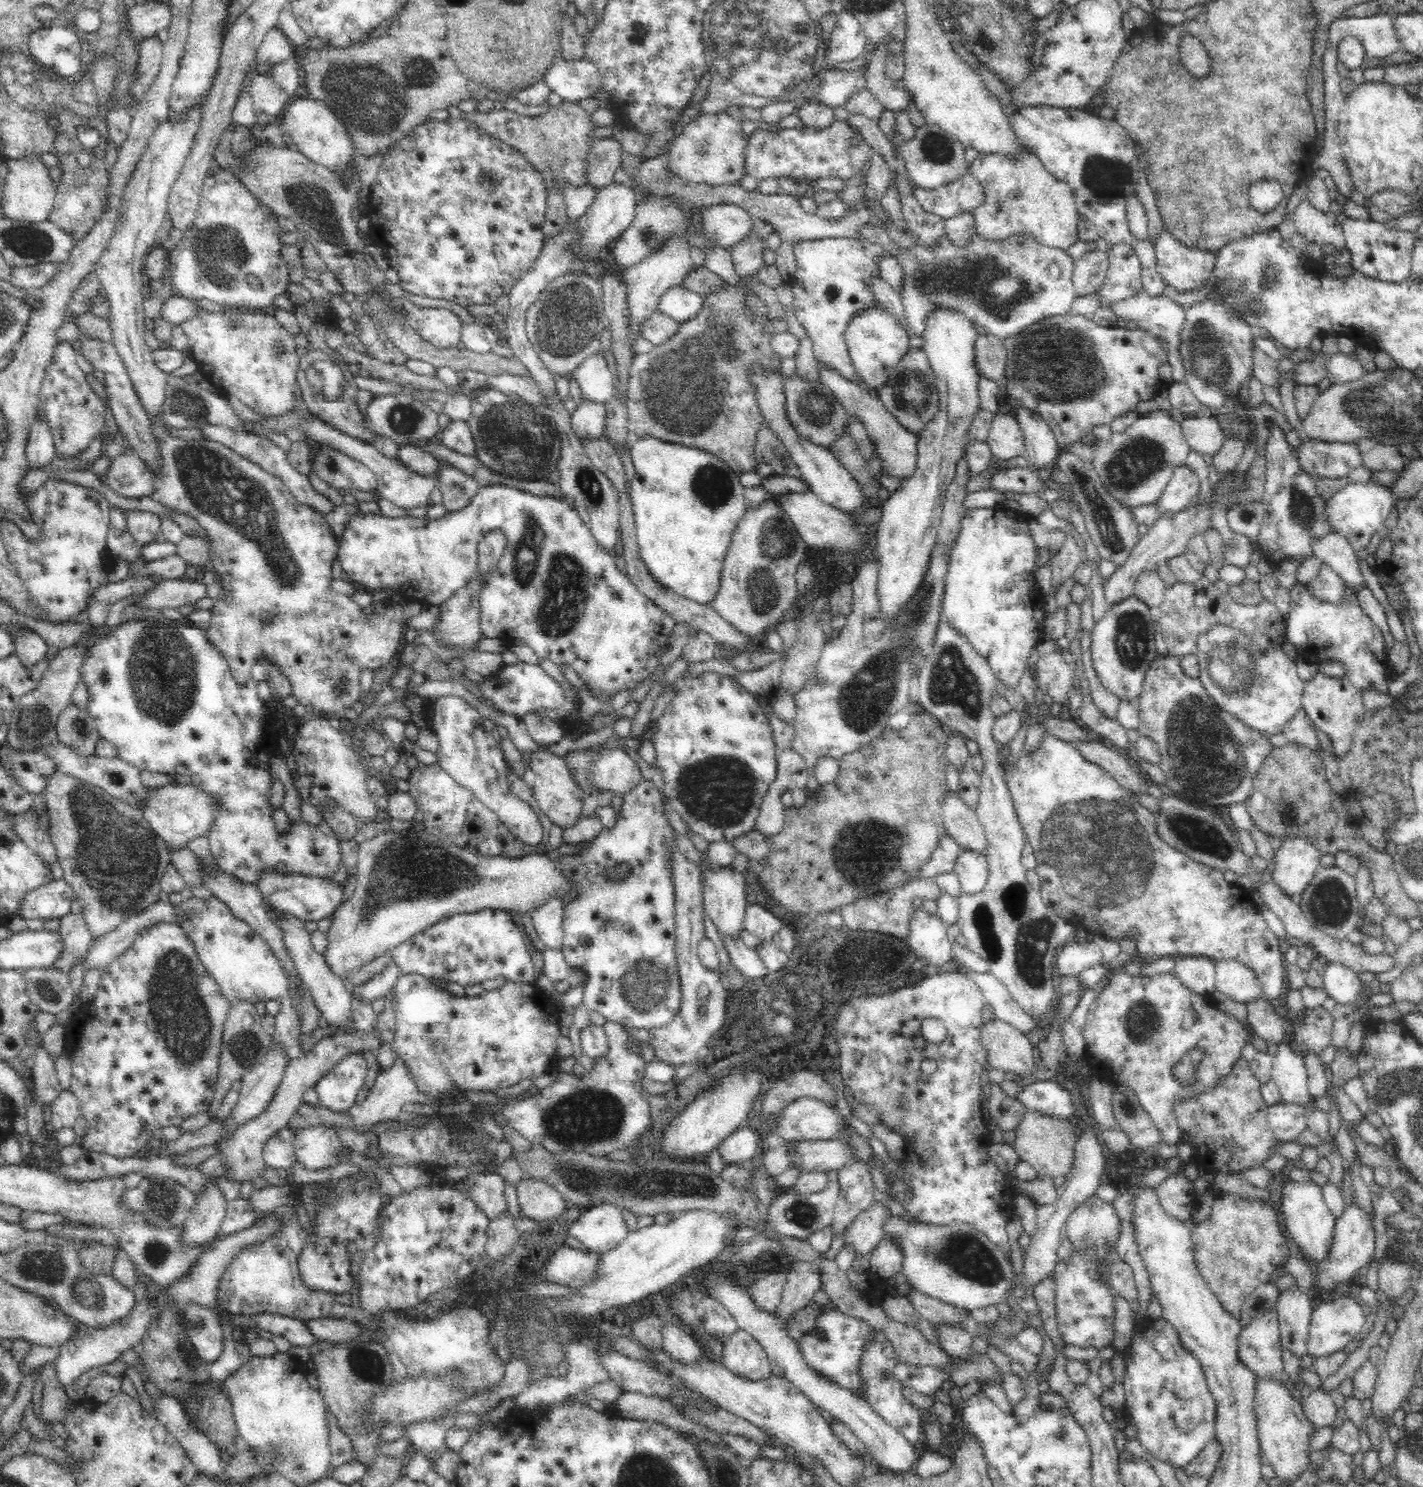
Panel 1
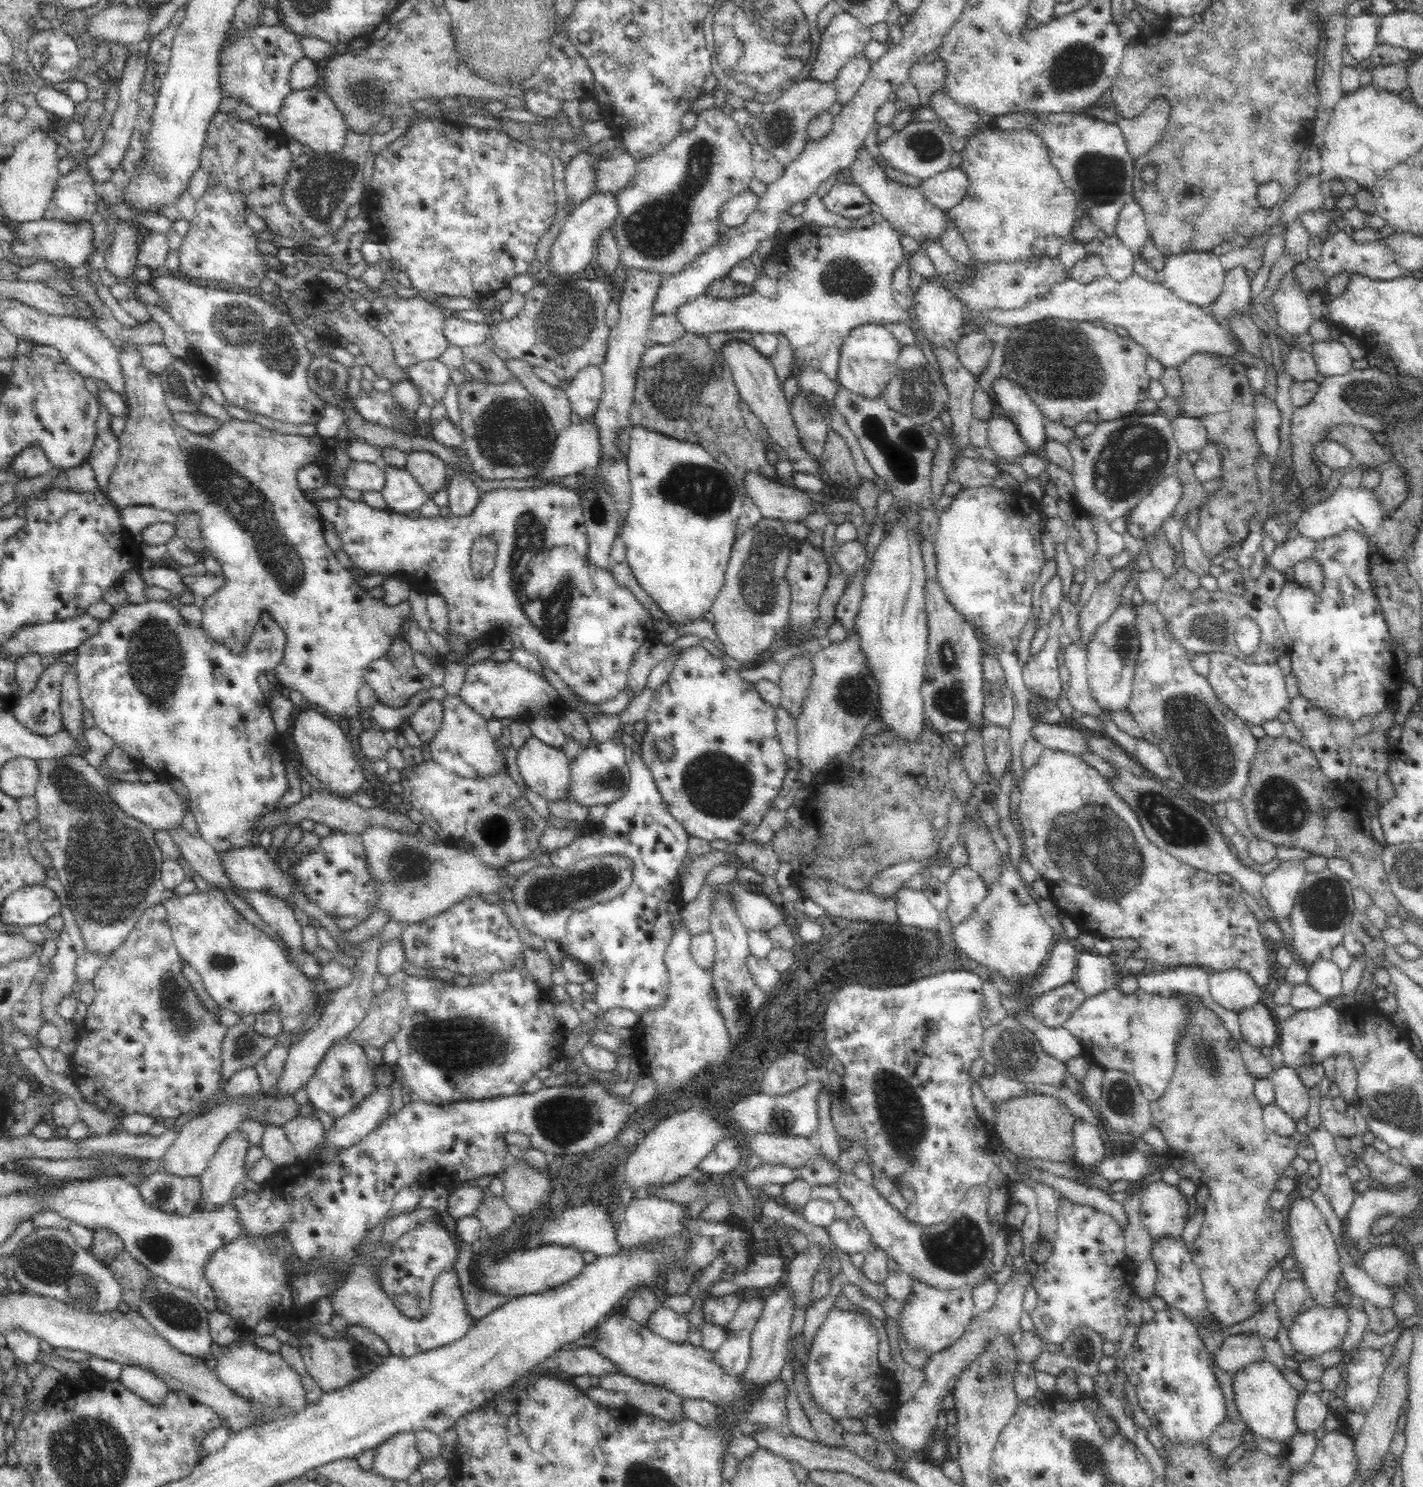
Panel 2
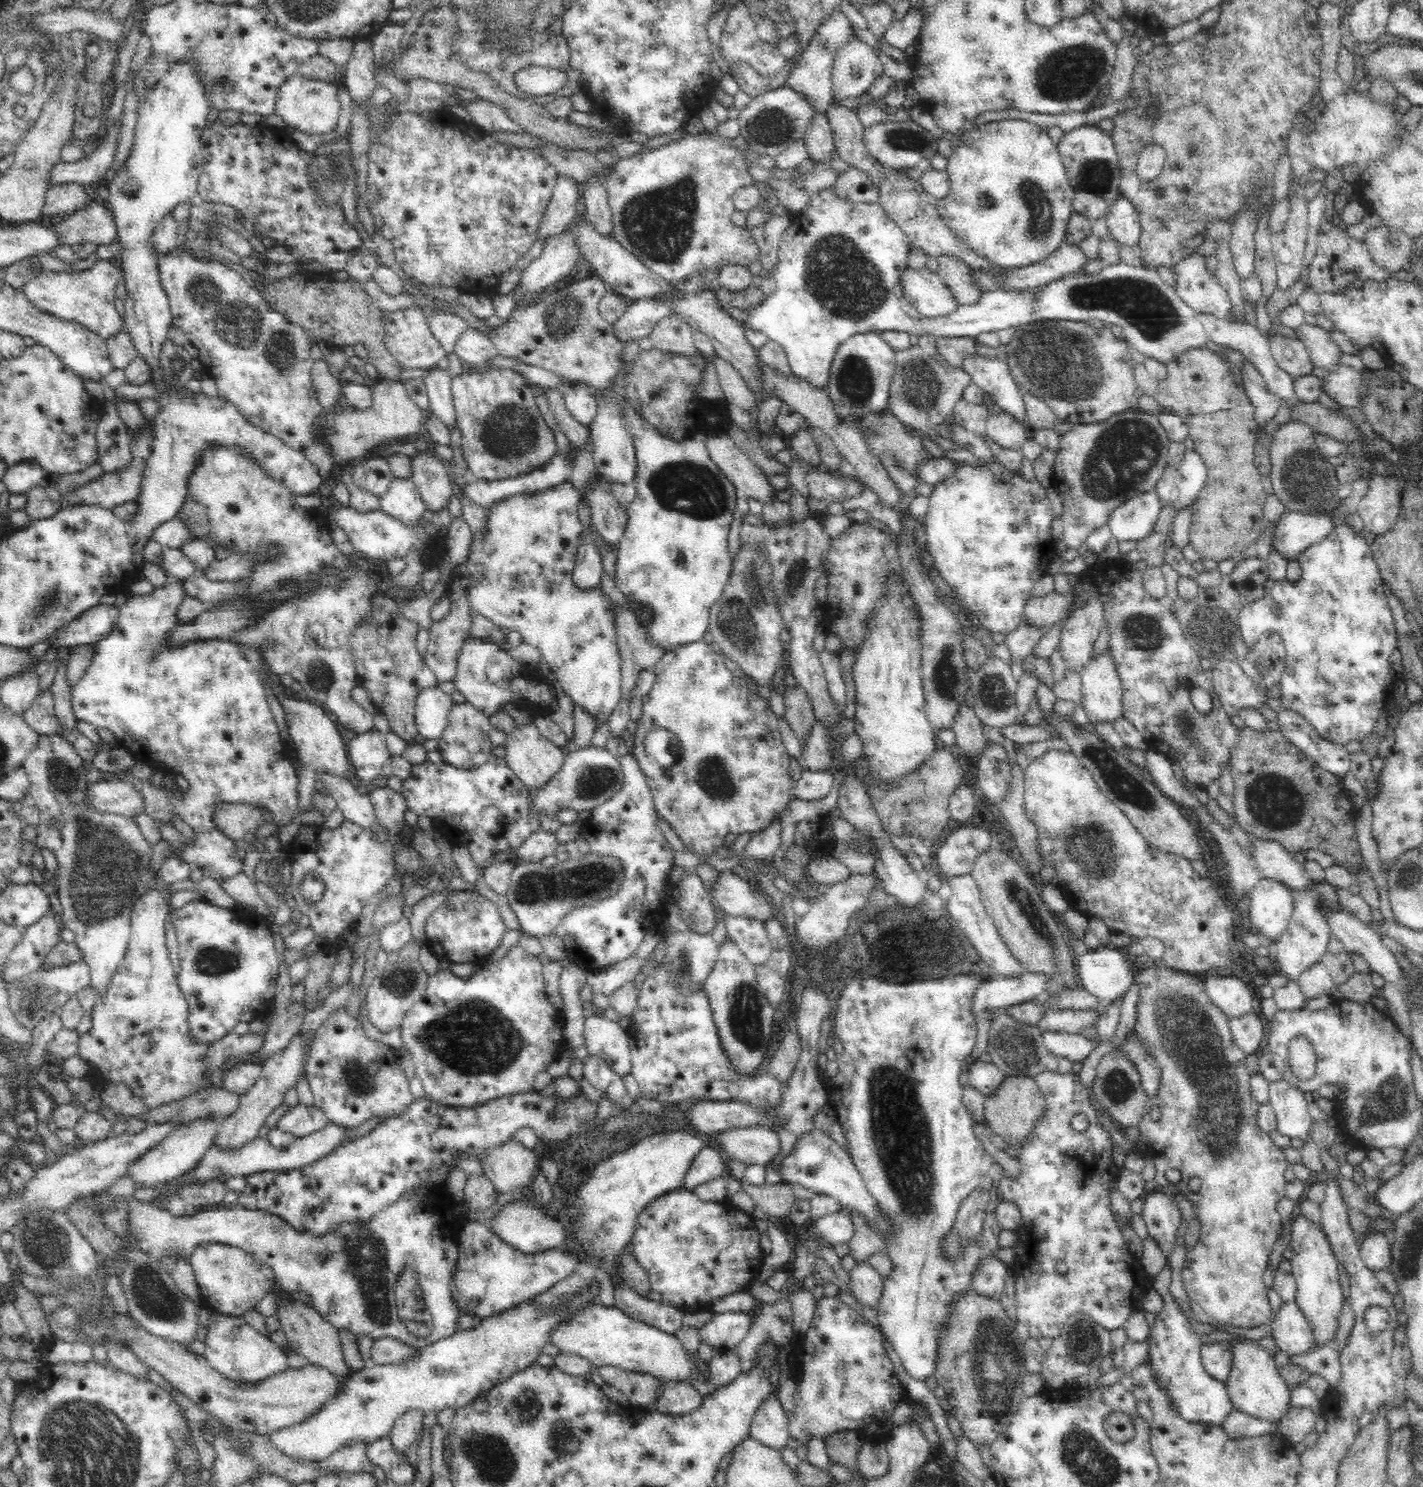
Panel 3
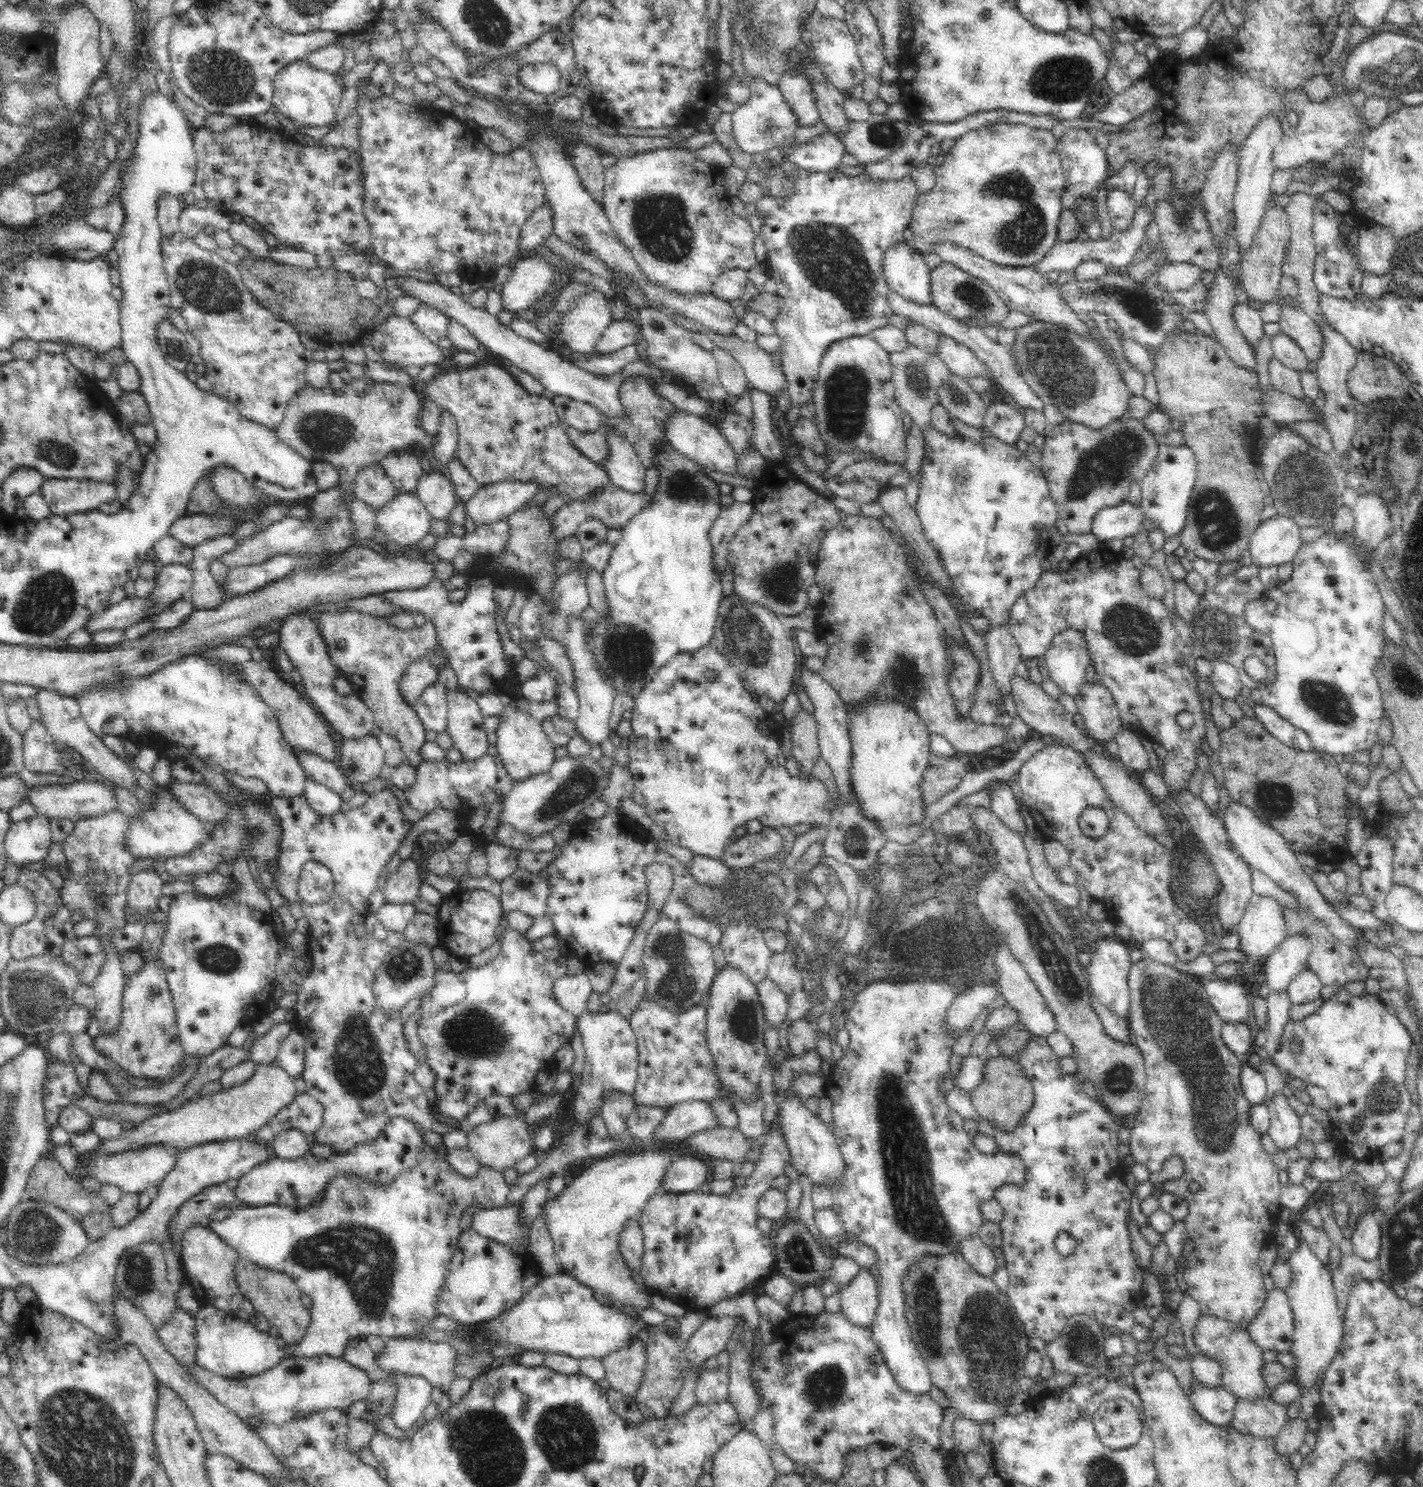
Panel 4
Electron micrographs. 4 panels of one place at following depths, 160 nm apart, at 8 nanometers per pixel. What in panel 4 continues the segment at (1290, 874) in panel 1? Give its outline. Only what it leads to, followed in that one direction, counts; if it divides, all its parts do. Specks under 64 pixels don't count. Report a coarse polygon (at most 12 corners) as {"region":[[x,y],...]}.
{"region":[[1253,894],[1235,930],[1257,967],[1286,939],[1281,908]]}

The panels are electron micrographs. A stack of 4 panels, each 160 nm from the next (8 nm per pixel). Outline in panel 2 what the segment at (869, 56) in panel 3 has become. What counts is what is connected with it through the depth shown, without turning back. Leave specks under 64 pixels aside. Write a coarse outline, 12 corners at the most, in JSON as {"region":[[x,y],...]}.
{"region":[[862,51],[842,65],[833,80],[837,102],[858,92],[872,59]]}

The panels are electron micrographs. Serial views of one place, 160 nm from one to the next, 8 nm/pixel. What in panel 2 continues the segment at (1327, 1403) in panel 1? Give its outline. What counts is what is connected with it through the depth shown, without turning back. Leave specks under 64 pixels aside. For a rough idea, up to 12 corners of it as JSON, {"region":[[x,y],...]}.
{"region":[[1316,1393],[1296,1402],[1296,1433],[1313,1433],[1330,1413]]}

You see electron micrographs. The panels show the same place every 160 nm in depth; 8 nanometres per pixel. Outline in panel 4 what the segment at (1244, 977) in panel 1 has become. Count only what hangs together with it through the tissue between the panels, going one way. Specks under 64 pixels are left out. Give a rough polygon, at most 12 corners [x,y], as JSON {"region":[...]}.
{"region":[[1240,979],[1202,980],[1220,1020],[1244,1023],[1250,1016]]}

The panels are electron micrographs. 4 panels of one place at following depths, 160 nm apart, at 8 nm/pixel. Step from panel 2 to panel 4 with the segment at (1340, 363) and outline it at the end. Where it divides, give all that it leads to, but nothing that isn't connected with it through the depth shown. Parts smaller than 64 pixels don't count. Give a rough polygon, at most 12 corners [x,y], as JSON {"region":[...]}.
{"region":[[1282,302],[1281,332],[1318,360],[1322,334],[1299,304]]}

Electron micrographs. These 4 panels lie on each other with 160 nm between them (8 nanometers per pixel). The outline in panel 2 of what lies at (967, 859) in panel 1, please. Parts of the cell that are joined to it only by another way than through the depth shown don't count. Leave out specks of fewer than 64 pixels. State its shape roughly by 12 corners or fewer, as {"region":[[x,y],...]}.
{"region":[[970,866],[947,880],[944,912],[954,927],[986,898],[984,881]]}

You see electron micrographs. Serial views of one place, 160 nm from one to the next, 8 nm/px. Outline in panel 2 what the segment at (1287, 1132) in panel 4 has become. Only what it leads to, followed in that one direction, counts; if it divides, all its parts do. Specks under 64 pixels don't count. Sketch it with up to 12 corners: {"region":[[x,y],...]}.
{"region":[[1283,1065],[1270,1074],[1274,1102],[1300,1124],[1310,1110],[1310,1095]]}

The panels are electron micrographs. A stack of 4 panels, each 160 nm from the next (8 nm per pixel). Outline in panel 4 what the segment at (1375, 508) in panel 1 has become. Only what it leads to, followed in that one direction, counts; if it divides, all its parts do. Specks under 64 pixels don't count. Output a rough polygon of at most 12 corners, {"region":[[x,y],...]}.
{"region":[[1280,515],[1261,521],[1247,563],[1290,563],[1301,547],[1297,524]]}

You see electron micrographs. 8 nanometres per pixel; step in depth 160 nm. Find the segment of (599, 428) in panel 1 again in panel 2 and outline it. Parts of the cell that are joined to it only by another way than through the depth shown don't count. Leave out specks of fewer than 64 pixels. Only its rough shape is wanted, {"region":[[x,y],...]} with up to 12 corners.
{"region":[[593,417],[557,433],[533,477],[546,484],[598,469]]}

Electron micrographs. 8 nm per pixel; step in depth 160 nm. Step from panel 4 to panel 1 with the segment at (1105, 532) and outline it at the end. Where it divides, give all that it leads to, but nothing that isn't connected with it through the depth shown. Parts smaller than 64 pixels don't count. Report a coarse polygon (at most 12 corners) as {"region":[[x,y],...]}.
{"region":[[1188,466],[1174,474],[1154,502],[1164,517],[1185,510],[1198,496]]}

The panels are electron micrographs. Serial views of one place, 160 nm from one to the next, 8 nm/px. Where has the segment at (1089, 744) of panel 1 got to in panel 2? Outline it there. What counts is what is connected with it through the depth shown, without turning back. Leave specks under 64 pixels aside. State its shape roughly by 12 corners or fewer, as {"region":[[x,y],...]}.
{"region":[[1035,722],[1030,736],[1045,748],[1081,757],[1090,751],[1082,729]]}

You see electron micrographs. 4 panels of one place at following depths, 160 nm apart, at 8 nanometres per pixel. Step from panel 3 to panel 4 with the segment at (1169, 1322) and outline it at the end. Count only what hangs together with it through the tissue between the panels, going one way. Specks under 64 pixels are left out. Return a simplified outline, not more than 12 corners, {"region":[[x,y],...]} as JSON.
{"region":[[1192,1380],[1190,1401],[1203,1420],[1231,1425],[1236,1395]]}

